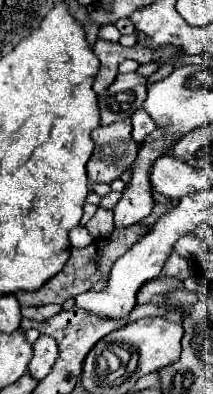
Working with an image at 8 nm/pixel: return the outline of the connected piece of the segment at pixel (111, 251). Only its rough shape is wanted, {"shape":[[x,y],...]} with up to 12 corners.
{"shape":[[114,231],[72,249],[70,259],[40,291],[20,305],[64,303],[108,279],[112,263],[132,247],[136,231]]}

